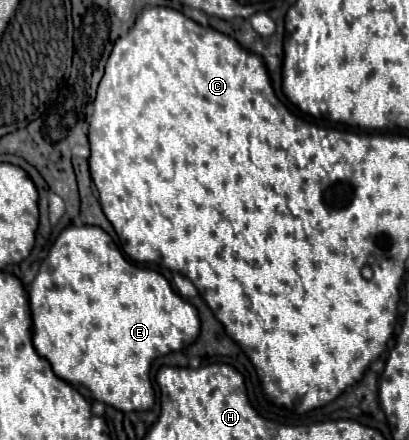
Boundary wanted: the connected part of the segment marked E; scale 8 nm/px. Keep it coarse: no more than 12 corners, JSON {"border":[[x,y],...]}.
{"border":[[98,226],[60,232],[28,288],[34,348],[122,412],[196,308]]}

